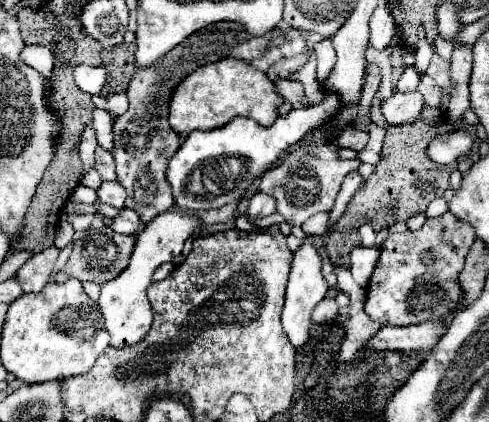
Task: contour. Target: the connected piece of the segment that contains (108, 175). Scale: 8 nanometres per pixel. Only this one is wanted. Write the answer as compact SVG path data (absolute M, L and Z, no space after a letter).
M98 147L96 149L96 169L100 173L100 177L104 181L112 181L116 177L116 171L114 171L114 159L112 159L112 153Z

